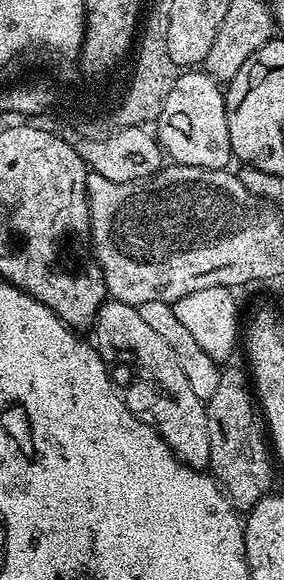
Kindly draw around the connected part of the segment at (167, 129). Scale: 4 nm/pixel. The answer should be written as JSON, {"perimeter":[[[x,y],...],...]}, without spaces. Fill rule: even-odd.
{"perimeter":[[[184,69],[179,72],[174,81],[174,89],[170,89],[166,95],[165,104],[162,105],[161,113],[154,120],[154,134],[167,158],[172,159],[181,168],[185,167],[201,167],[202,169],[214,169],[215,171],[223,171],[229,166],[228,162],[233,162],[234,156],[232,154],[232,146],[230,145],[230,129],[228,128],[228,122],[226,121],[226,105],[224,104],[224,92],[225,88],[214,78],[209,75],[207,71],[203,69]]]}

